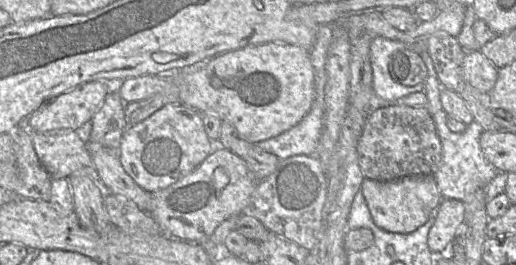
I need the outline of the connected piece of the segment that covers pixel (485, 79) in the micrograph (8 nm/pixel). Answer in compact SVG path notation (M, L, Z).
M479 50L467 51L463 61L464 77L476 89L490 92L496 84L498 70Z

